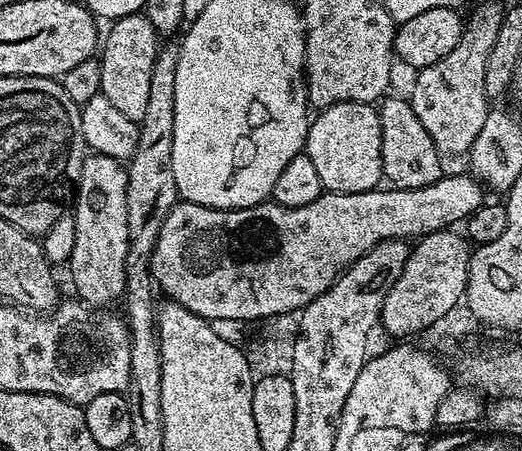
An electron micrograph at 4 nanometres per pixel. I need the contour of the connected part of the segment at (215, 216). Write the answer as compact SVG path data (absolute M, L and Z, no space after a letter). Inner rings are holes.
M445 173L439 181L419 189L374 189L363 193L325 191L315 197L311 205L302 207L284 207L266 201L238 211L220 211L214 207L181 201L171 209L167 221L163 221L163 229L159 229L159 239L155 241L149 269L153 273L154 284L160 290L162 287L172 302L210 321L262 321L276 314L299 310L315 301L315 297L322 295L350 265L363 257L363 253L375 249L375 245L388 239L416 241L422 235L464 224L469 215L475 213L475 209L479 209L487 199L482 180L473 178L472 174L464 174Z

